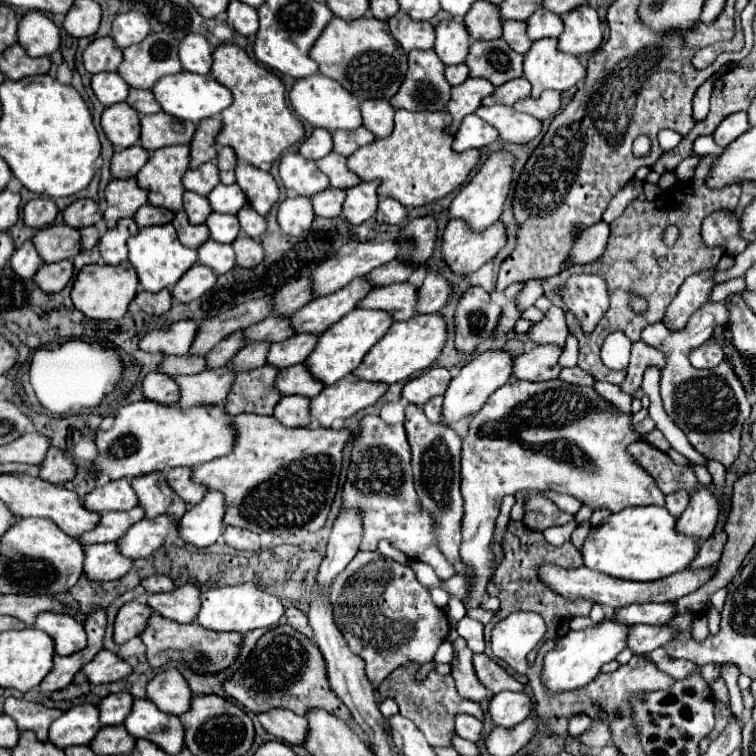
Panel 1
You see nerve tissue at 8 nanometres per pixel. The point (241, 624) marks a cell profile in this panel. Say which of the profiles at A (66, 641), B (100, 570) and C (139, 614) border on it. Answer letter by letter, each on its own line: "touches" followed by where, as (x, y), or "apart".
A: apart
B: apart
C: apart

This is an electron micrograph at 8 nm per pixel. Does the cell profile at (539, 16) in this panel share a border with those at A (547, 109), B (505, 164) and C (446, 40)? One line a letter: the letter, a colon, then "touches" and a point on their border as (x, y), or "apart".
A: apart
B: apart
C: apart

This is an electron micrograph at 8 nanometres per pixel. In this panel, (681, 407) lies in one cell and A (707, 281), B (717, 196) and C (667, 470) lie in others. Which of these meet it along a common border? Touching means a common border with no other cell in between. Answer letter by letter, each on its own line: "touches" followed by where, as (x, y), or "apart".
A: touches (687, 321)
B: touches (647, 325)
C: apart

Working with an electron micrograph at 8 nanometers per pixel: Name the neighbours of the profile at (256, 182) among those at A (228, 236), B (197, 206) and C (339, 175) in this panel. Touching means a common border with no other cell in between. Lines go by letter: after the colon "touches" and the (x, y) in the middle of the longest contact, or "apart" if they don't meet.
A: apart
B: apart
C: apart

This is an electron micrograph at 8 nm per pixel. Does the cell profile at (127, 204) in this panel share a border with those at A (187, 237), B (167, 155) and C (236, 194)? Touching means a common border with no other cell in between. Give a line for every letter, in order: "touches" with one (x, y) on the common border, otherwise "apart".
A: apart
B: touches (141, 188)
C: apart

